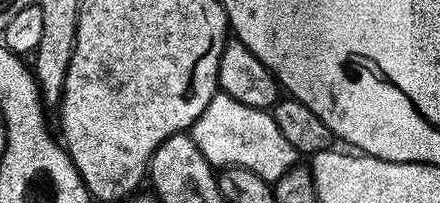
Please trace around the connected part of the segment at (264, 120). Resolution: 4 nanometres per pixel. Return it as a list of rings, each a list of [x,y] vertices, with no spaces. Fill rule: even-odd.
[[[223,92],[211,98],[190,131],[199,151],[214,168],[250,168],[255,175],[271,182],[280,179],[297,163],[298,155],[278,129],[269,111],[250,108]]]

